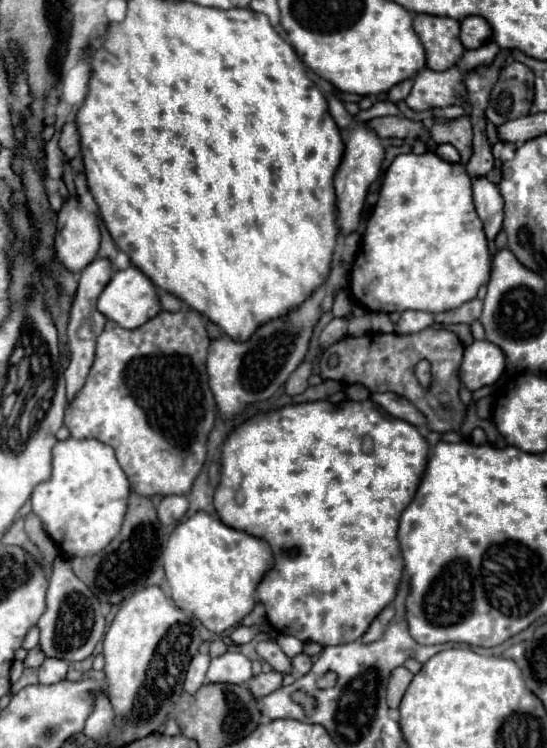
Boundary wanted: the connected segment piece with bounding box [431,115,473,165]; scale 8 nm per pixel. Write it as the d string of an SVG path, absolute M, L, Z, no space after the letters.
M469 115L453 121L435 121L431 127L431 137L437 145L451 143L459 151L461 163L463 165L469 163L473 155L473 129Z

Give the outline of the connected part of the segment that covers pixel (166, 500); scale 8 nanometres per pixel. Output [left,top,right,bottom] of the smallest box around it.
[157,495,189,525]

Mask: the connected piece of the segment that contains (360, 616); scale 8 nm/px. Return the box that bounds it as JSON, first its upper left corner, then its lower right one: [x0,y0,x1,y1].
[215,401,429,647]

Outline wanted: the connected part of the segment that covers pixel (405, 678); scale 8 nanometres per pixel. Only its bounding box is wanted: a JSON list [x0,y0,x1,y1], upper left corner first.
[387,667,413,709]

